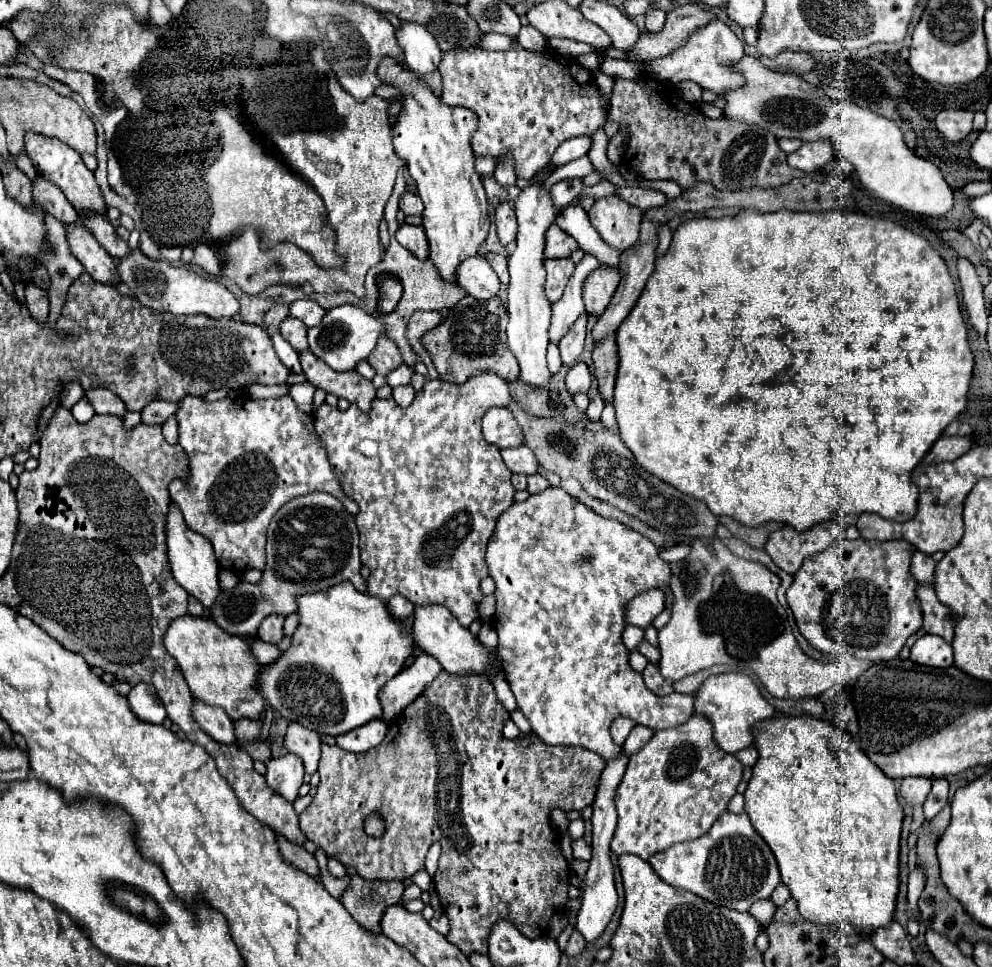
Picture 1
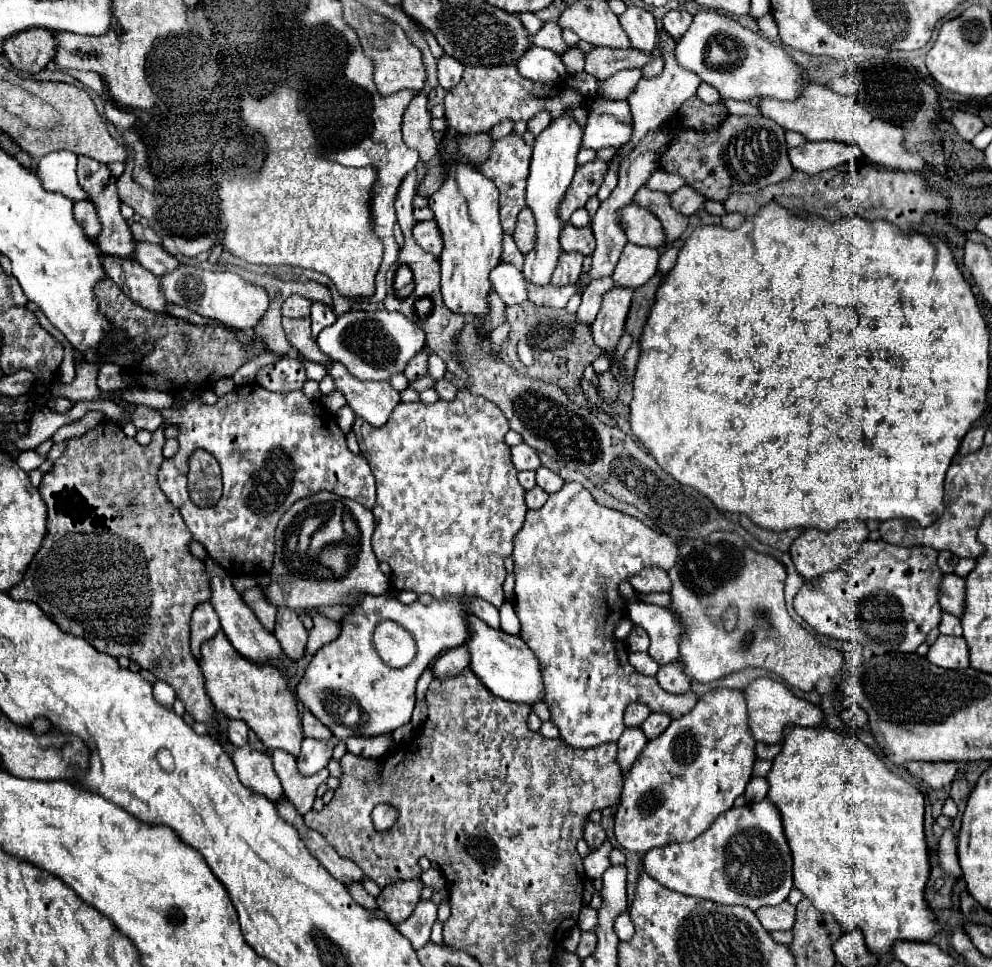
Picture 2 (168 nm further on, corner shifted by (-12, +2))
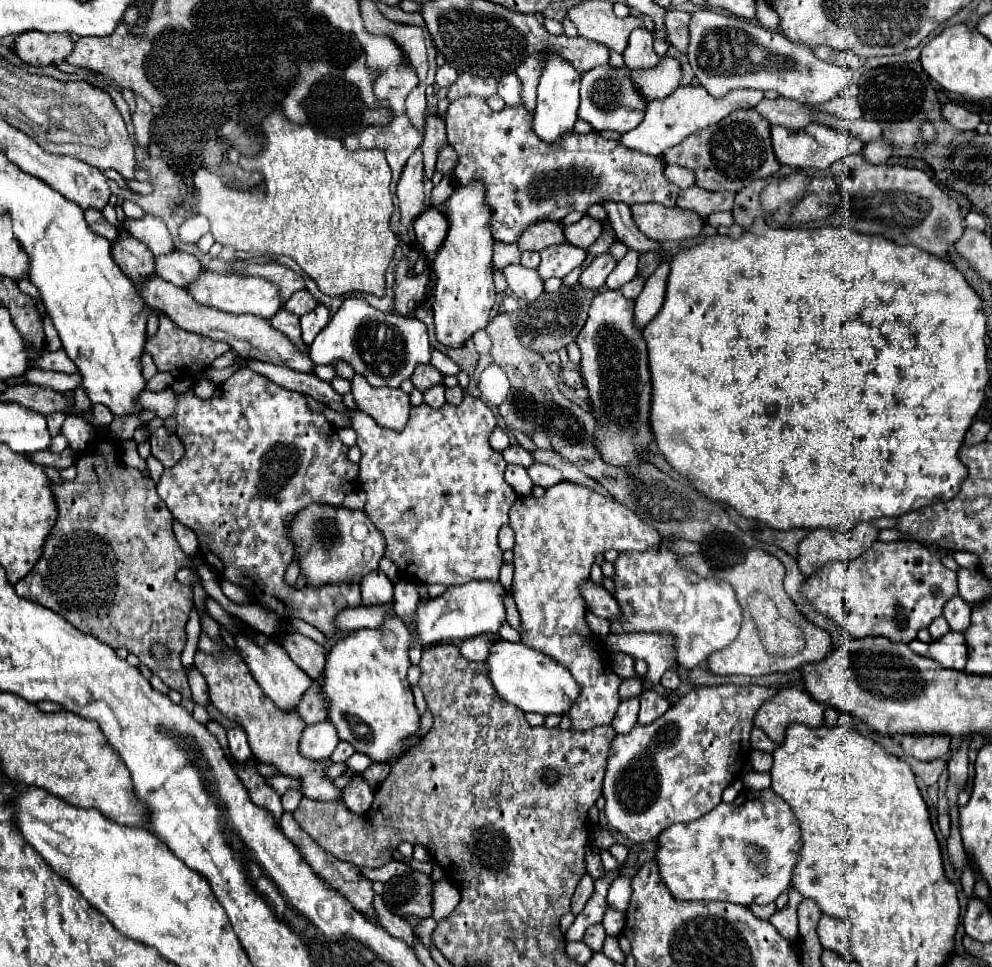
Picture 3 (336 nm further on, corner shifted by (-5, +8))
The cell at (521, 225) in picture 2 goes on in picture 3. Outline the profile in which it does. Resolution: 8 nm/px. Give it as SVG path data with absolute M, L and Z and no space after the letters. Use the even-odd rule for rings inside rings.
M539 221L537 225L525 229L525 235L521 235L517 245L521 251L543 251L545 247L561 243L565 243L563 225L555 221Z

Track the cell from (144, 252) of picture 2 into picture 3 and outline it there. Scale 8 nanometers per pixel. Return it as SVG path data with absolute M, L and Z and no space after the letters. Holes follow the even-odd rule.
M175 251L165 257L155 257L155 265L157 265L157 275L161 279L179 287L189 287L193 281L197 281L197 277L203 271L199 259L183 251Z

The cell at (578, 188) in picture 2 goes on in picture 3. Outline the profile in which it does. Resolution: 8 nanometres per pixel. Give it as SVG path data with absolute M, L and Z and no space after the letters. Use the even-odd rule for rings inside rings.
M461 97L451 103L451 107L445 113L445 125L447 125L447 139L455 147L459 155L459 163L455 167L455 179L461 185L467 185L471 181L481 181L485 185L485 201L491 209L493 221L489 221L489 229L495 241L501 243L517 243L521 233L543 219L549 221L561 221L565 215L579 211L587 213L591 205L605 201L635 205L635 203L661 203L661 205L675 205L675 199L679 195L679 187L673 185L663 169L665 159L663 157L651 157L639 151L633 151L625 145L619 145L617 141L607 141L599 133L575 133L569 131L561 137L557 143L541 141L533 131L533 111L527 111L525 105L519 107L507 107L499 113L491 111L487 101L481 97Z

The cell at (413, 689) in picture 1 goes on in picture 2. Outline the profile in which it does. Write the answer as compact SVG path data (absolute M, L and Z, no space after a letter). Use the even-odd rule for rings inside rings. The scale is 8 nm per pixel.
M454 647L454 649L448 649L446 653L442 653L436 663L432 665L432 675L434 679L450 679L452 675L458 675L462 669L468 667L468 651L466 647Z

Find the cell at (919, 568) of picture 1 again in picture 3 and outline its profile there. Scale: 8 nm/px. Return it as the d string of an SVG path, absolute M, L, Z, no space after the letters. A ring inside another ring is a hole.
M957 595L953 597L945 609L943 609L943 617L947 619L951 631L959 631L963 633L969 627L969 617L971 617L971 607Z

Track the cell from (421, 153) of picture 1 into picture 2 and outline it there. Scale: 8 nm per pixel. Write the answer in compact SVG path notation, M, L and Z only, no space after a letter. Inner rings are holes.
M452 129L442 131L444 143L444 183L428 199L434 219L442 233L444 249L440 255L442 265L442 299L448 309L456 313L484 315L488 309L486 295L490 291L488 275L502 253L502 225L498 219L498 187L486 179L458 149L458 133Z

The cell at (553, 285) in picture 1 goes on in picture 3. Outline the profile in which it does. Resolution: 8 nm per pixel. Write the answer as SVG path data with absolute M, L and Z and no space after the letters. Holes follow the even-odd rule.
M571 243L555 245L549 249L541 251L541 263L539 263L539 273L543 279L551 277L565 277L569 271L579 267L585 259L585 249L575 247Z

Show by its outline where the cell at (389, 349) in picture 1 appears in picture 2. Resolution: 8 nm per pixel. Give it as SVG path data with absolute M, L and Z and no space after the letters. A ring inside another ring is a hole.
M418 351L404 367L404 375L408 381L416 379L416 377L424 377L426 375L426 361L428 361L428 353L426 351Z

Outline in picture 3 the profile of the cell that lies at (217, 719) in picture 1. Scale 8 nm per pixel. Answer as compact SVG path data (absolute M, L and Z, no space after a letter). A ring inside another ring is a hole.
M235 727L235 729L229 729L227 731L227 739L229 739L229 747L231 747L231 755L235 757L235 761L239 765L245 765L249 761L253 761L253 753L249 749L249 743L247 743L247 735L241 727Z

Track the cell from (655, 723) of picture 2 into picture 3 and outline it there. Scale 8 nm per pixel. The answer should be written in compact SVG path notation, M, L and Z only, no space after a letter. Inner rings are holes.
M645 691L641 695L641 709L639 709L639 723L641 725L647 725L647 723L653 723L657 717L661 717L667 709L669 709L669 701L655 693L655 691Z

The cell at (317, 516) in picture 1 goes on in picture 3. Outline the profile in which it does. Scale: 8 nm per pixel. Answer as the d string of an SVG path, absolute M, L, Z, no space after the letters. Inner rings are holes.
M311 505L301 511L289 527L291 539L301 561L301 573L311 585L341 583L341 581L361 581L363 575L375 571L385 553L385 537L375 529L365 511L349 511L343 507L331 505ZM365 523L367 535L365 541L357 541L353 527Z

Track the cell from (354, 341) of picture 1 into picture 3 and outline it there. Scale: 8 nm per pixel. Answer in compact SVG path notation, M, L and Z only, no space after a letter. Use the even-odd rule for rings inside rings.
M349 297L313 341L309 355L313 357L315 365L345 361L373 387L399 387L411 377L417 365L431 361L431 345L427 327L421 321L395 313L383 313L363 299Z

